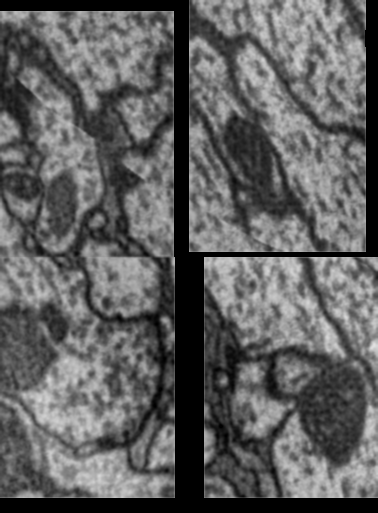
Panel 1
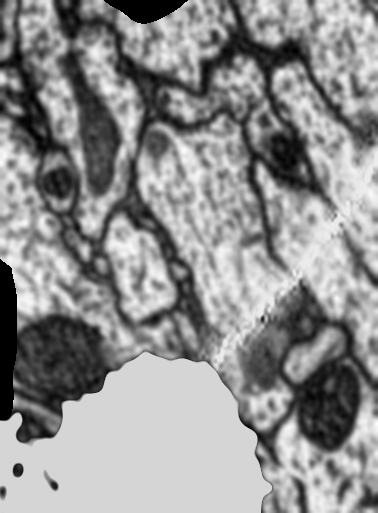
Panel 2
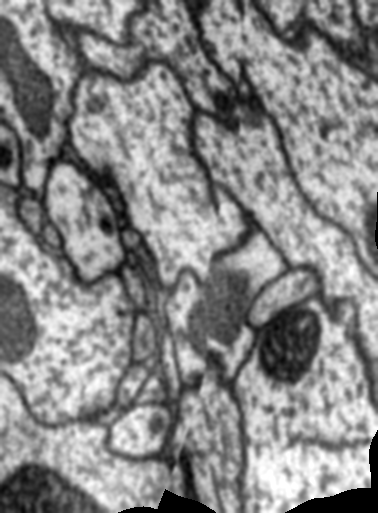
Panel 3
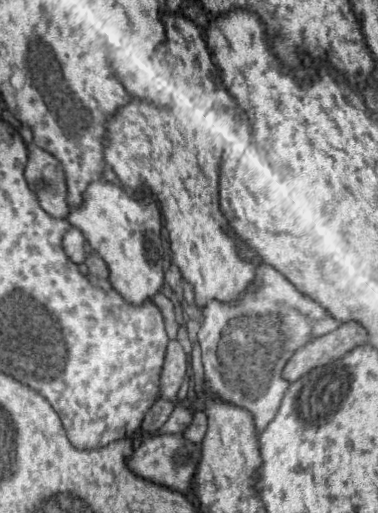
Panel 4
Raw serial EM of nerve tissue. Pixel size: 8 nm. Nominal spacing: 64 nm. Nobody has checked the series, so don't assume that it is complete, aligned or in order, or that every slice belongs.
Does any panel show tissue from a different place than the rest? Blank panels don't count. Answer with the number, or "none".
none

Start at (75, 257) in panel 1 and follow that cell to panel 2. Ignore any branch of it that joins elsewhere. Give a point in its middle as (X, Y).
(101, 265)

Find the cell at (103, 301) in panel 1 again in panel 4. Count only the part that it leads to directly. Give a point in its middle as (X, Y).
(128, 230)

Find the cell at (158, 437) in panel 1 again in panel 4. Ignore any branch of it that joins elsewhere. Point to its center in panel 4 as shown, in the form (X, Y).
(167, 460)

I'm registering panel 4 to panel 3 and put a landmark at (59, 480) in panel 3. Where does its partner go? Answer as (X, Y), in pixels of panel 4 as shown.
(88, 505)

